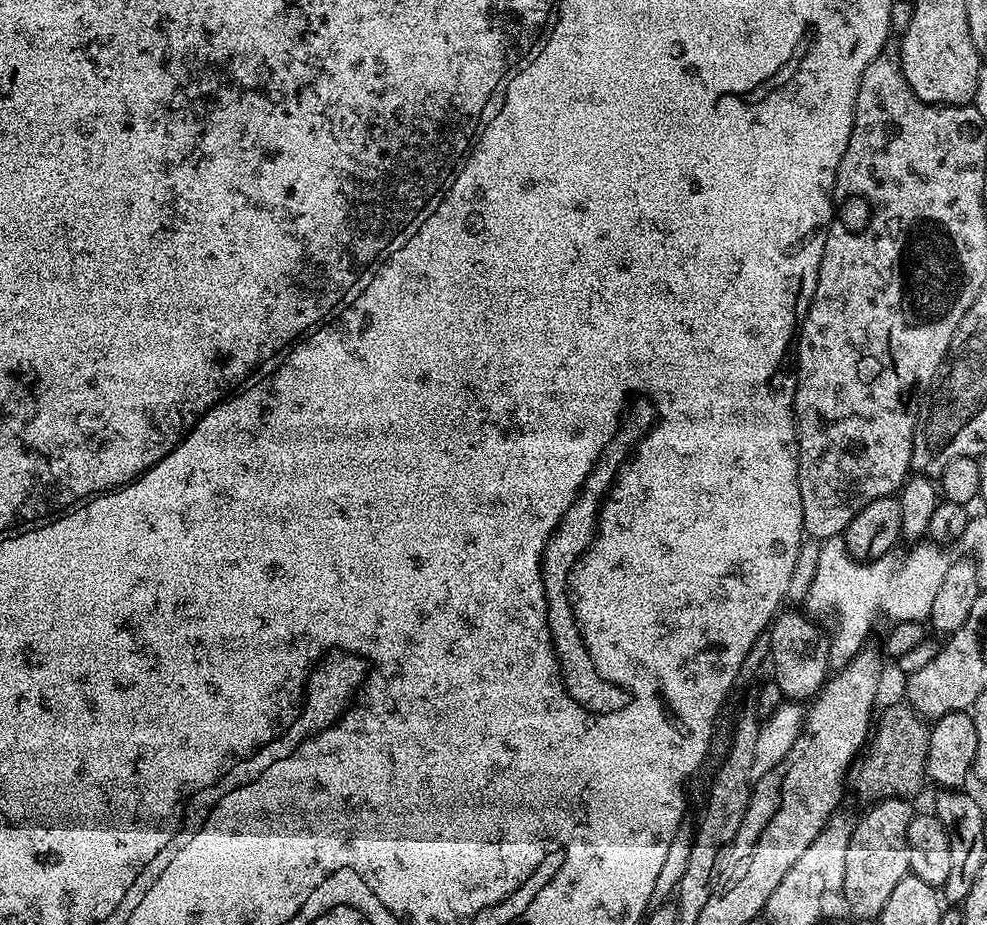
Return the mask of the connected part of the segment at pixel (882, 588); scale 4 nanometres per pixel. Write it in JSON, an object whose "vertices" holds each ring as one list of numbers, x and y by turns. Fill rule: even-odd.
{"vertices":[[840,538,825,540,819,548,816,573,808,588,808,600,814,611,825,612,836,623,828,640,828,662,836,670,850,663,860,649,869,643,868,635,880,612,885,612,892,622,927,621,932,615,938,586,942,586,950,563,950,557,944,553,947,551,935,542,913,543,901,564,891,564,888,558,871,562,858,561,849,554,848,547]]}

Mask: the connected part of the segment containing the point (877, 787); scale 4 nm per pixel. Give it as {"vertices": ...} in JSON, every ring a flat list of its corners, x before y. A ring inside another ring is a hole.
{"vertices":[[906,702,890,705,881,716,879,713,866,751,859,761,860,777,856,780,856,788,861,798,867,802,894,799,911,801,912,796,918,795,926,785,924,767,929,731,924,717,918,715]]}

